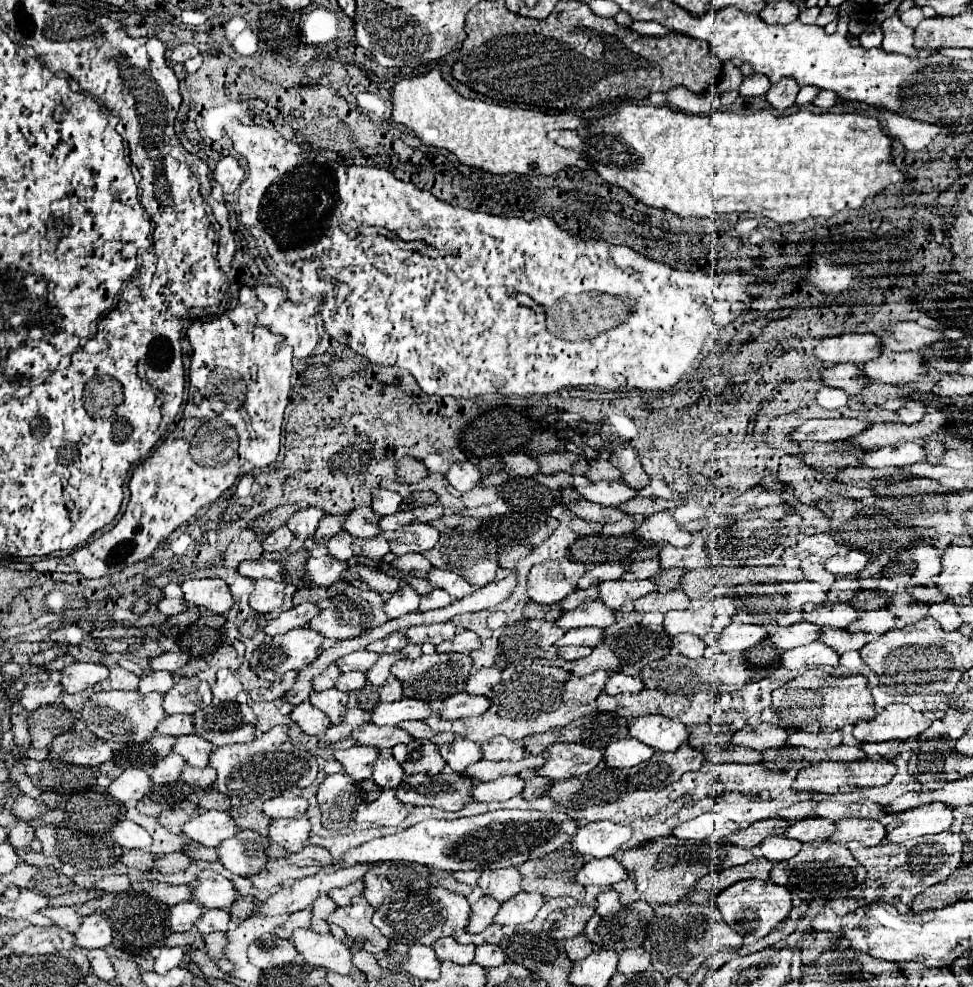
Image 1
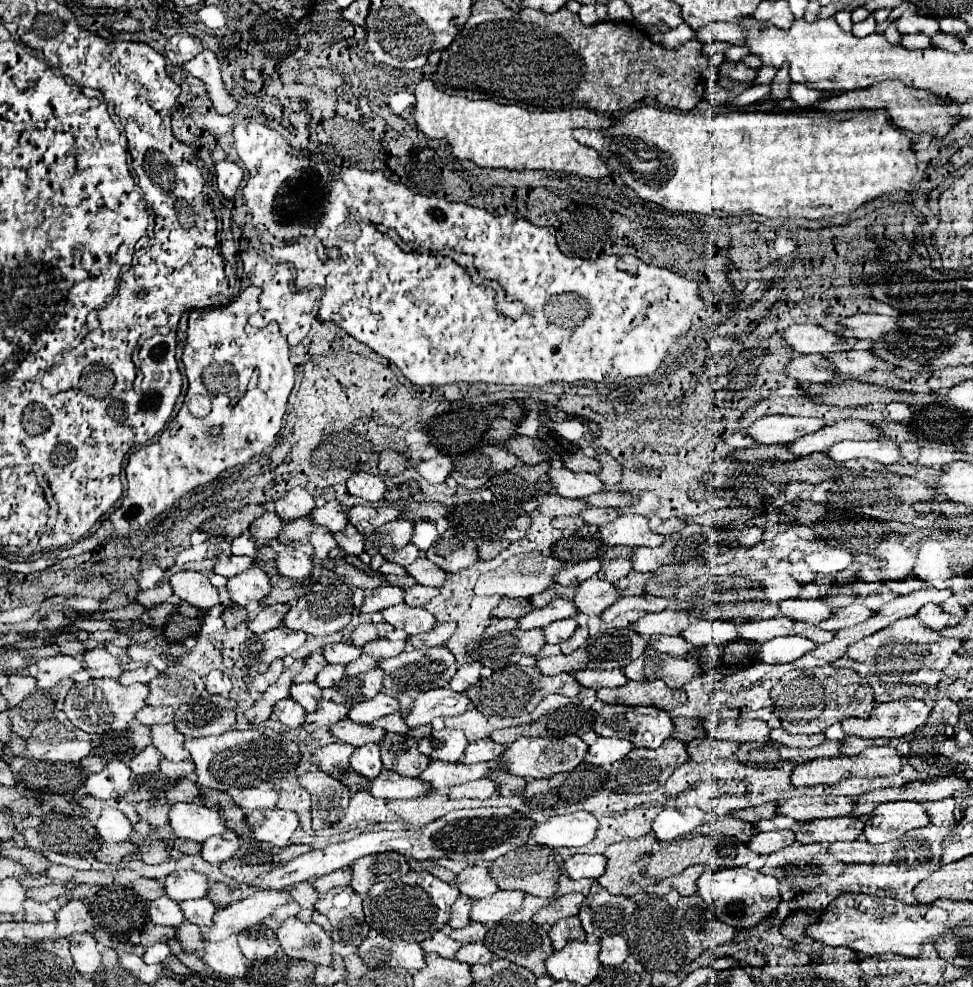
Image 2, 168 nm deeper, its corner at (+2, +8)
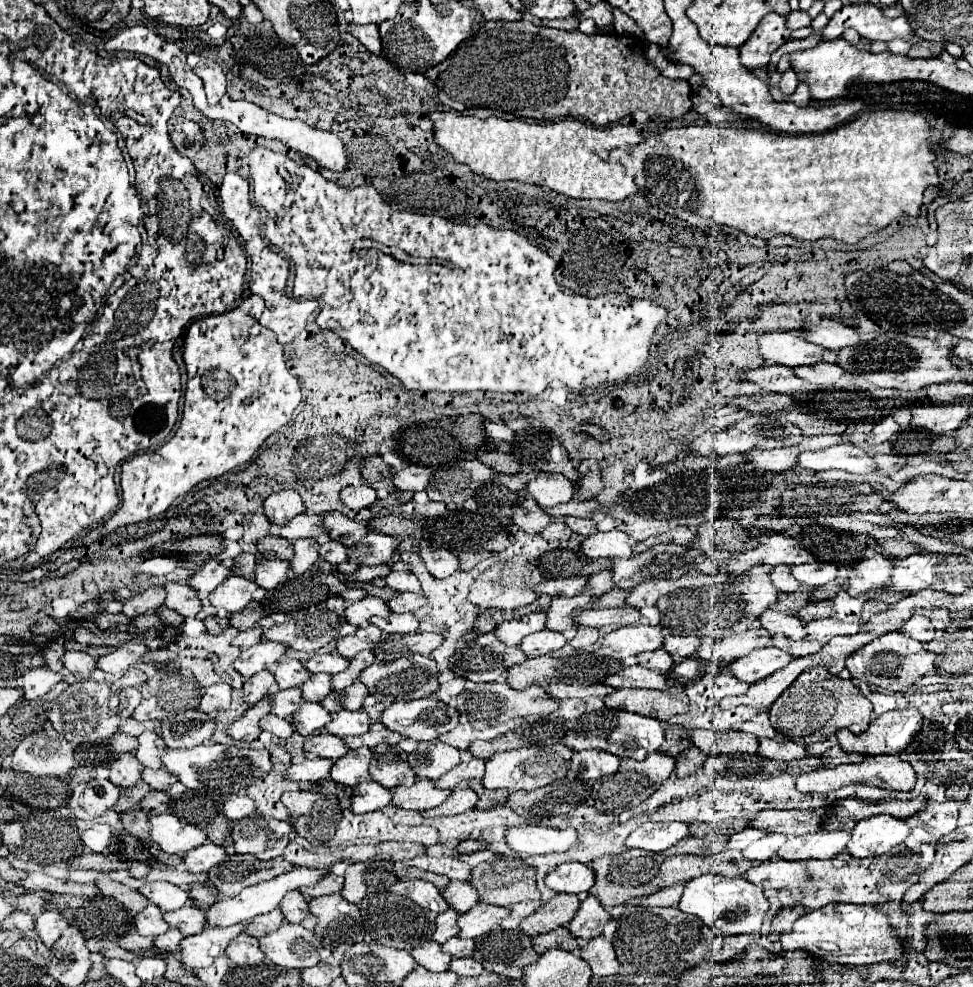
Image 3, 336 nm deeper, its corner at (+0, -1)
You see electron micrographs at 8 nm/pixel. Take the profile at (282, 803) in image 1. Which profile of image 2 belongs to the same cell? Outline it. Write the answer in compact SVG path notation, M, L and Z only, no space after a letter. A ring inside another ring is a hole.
M260 785L260 787L246 787L240 789L238 793L232 795L234 803L246 811L254 811L254 809L274 809L276 801L278 801L278 793L268 787L268 785Z

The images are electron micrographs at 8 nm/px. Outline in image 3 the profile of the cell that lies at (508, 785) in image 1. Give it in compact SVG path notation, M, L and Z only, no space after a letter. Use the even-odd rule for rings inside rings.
M456 788L444 804L440 804L436 808L430 808L430 810L426 810L422 814L424 816L452 816L452 814L462 814L462 812L472 810L476 806L476 802L478 802L478 794L474 790L470 790L470 788L460 790L460 788Z

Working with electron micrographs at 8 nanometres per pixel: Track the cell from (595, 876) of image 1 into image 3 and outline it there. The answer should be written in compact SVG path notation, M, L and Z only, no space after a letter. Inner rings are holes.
M568 862L556 868L556 872L550 872L546 876L546 886L556 892L568 892L568 894L580 894L588 892L594 886L596 874L590 866L584 866L580 862Z

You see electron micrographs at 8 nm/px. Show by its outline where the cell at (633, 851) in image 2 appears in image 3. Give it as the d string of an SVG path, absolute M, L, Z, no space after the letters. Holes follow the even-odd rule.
M728 849L710 856L694 856L694 854L682 854L666 858L662 854L646 852L646 850L626 850L618 856L602 856L592 862L592 868L596 872L596 884L588 890L588 894L596 896L604 908L624 904L630 898L638 896L650 896L666 886L672 886L682 880L690 880L702 874L718 874L735 878L744 876L752 867L760 865L757 860L748 860L742 856L741 851Z

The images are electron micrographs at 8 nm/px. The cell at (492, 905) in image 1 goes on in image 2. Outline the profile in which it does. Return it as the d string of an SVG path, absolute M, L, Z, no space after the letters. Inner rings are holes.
M460 895L456 899L456 903L452 905L452 909L450 909L450 921L448 921L448 925L452 929L466 927L470 923L470 909L472 909L472 899Z

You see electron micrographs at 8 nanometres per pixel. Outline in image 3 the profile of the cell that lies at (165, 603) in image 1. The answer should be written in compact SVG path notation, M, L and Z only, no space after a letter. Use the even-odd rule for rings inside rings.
M148 588L146 592L126 600L122 614L136 618L136 616L142 616L148 612L156 612L160 606L164 606L164 598L166 598L164 588Z

